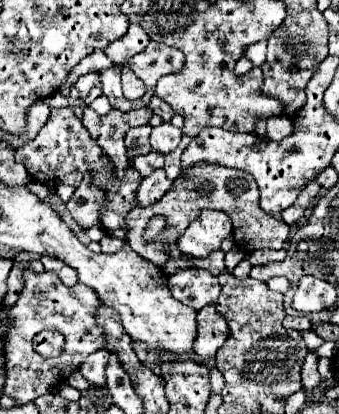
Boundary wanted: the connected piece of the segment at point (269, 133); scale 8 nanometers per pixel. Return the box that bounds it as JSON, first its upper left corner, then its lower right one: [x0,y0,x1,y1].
[266,115,292,141]

